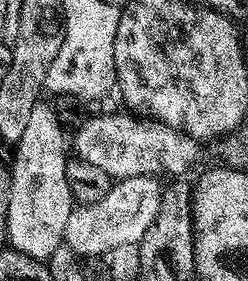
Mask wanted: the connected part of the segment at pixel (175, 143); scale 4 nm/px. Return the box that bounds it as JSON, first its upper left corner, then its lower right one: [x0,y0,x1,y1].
[73,113,200,181]

